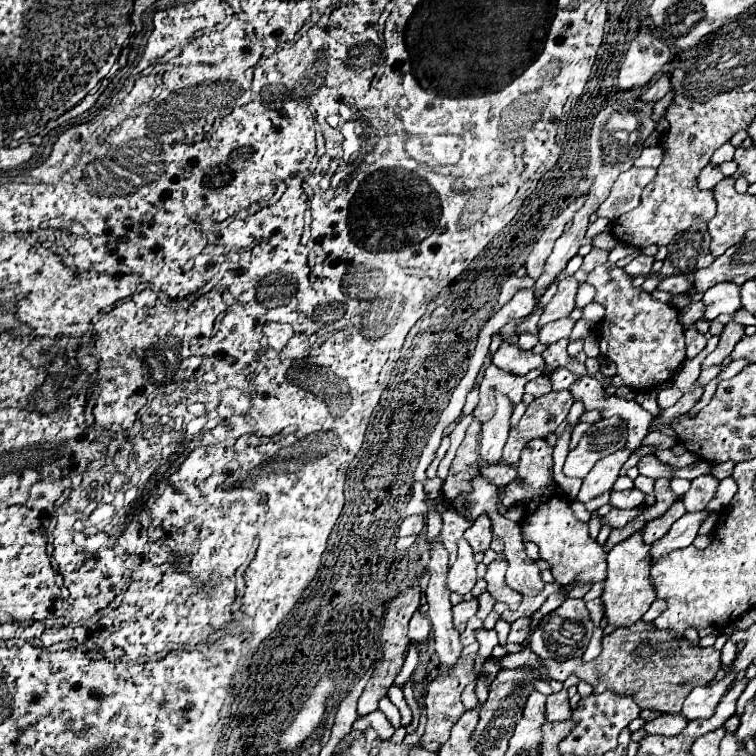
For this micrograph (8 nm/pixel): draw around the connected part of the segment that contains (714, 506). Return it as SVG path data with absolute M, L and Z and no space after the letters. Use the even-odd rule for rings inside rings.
M725 478L725 480L721 480L721 484L719 484L719 490L717 490L717 496L707 504L707 508L709 510L723 510L729 502L731 502L731 498L735 496L735 492L737 492L737 482L735 482L735 478Z

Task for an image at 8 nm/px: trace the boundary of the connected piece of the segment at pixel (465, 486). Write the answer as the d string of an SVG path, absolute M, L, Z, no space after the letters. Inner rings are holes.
M473 420L473 424L467 428L467 434L457 448L457 456L451 462L449 476L443 482L443 496L445 502L453 502L459 494L469 492L473 476L479 476L479 436L481 422Z

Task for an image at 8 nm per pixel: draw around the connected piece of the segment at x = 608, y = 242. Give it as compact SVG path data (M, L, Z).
M603 232L594 237L592 245L607 251L611 251L618 240L610 232Z

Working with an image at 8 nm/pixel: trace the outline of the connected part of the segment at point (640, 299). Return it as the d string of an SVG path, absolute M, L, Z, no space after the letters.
M611 262L599 264L587 278L595 286L595 302L605 306L605 318L599 322L599 342L601 354L617 364L617 374L605 388L609 396L615 394L619 386L631 386L637 390L651 390L673 378L685 360L685 340L683 326L677 322L677 308L653 300L643 288L635 288L625 270Z

